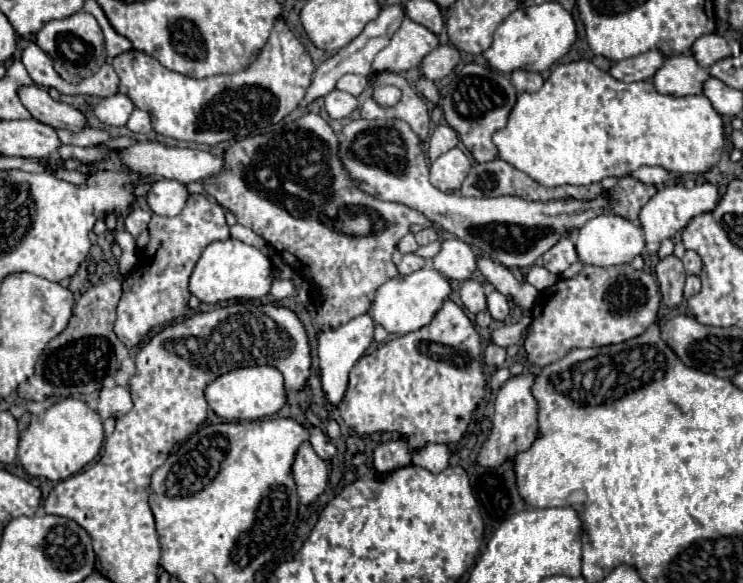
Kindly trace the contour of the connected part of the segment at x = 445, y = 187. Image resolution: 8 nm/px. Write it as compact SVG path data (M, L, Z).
M452 148L444 152L436 162L432 162L430 182L442 192L460 190L462 180L470 172L470 166L470 158L460 148Z

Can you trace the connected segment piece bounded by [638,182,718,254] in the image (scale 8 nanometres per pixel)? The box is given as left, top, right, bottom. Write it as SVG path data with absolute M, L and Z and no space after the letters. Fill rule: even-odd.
M710 182L698 184L694 188L684 188L682 184L672 184L664 186L656 196L650 198L650 202L642 208L638 220L646 236L646 248L650 254L658 252L658 246L664 238L672 238L678 230L686 228L686 224L694 218L700 216L702 212L712 212L718 204L718 188Z

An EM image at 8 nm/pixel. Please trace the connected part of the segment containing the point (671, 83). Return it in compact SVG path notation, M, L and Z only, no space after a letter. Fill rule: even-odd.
M668 56L662 68L654 74L652 84L658 92L670 96L688 96L702 94L702 84L708 78L708 72L696 64L692 56Z

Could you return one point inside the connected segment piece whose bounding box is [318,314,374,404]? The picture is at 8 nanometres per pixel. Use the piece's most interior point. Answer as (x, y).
(339, 350)

